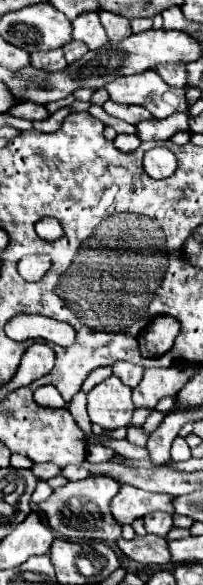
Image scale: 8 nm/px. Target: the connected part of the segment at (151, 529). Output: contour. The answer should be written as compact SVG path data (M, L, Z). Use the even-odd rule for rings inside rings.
M150 512L150 516L144 516L144 526L148 534L166 536L172 528L172 516L168 512Z

